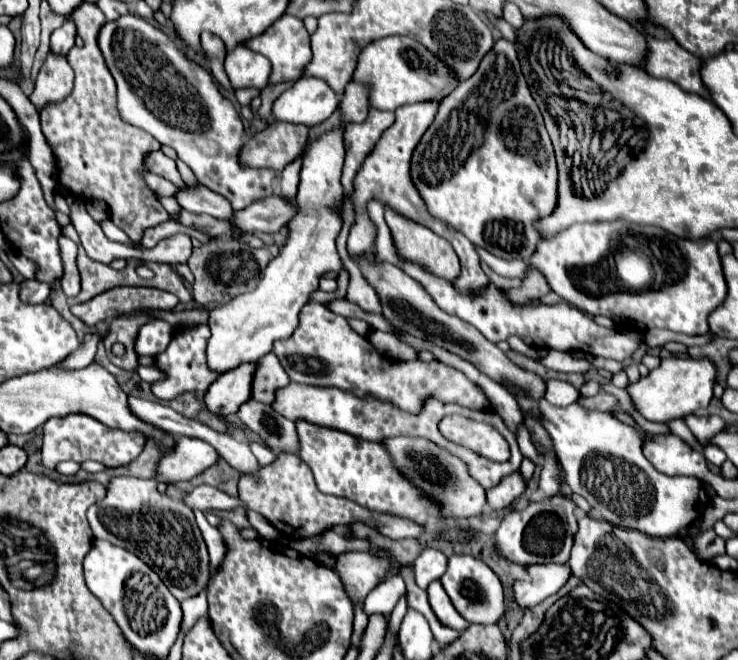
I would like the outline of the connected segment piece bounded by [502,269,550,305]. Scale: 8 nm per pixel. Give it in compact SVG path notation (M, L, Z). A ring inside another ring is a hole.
M530 269L530 273L526 275L526 279L522 281L522 287L518 289L508 289L502 291L504 297L514 303L514 305L526 305L528 301L536 301L540 297L544 297L550 291L550 285L546 283L544 275L536 269Z

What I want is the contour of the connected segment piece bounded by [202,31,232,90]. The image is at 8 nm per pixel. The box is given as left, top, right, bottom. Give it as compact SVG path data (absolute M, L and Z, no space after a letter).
M206 31L206 33L202 33L202 47L206 51L207 69L212 71L212 75L214 75L214 78L221 87L228 90L232 89L223 68L224 43L216 35L212 35L212 33Z

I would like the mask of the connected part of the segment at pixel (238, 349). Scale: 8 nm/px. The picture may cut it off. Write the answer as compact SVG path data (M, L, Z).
M350 81L342 97L342 125L308 145L300 171L298 187L298 215L290 221L290 233L286 245L278 257L272 259L264 271L260 285L244 295L238 295L230 303L224 303L210 311L208 327L212 337L208 339L208 369L214 373L226 373L242 363L256 363L262 355L272 351L274 341L288 339L298 327L298 313L308 301L308 295L318 289L318 279L326 271L340 273L344 269L338 251L336 237L342 227L342 219L334 207L342 199L342 163L344 143L342 129L348 121L364 121L368 113L368 89L362 83Z

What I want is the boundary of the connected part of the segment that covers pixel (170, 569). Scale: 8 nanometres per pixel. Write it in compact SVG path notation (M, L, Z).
M156 475L152 479L136 477L114 477L108 485L106 497L88 509L90 529L96 539L106 539L112 545L124 547L138 555L144 563L164 579L170 593L182 601L186 597L198 595L210 579L210 559L204 539L194 525L194 513L182 501L174 501L168 495L158 493L156 481L164 477Z

